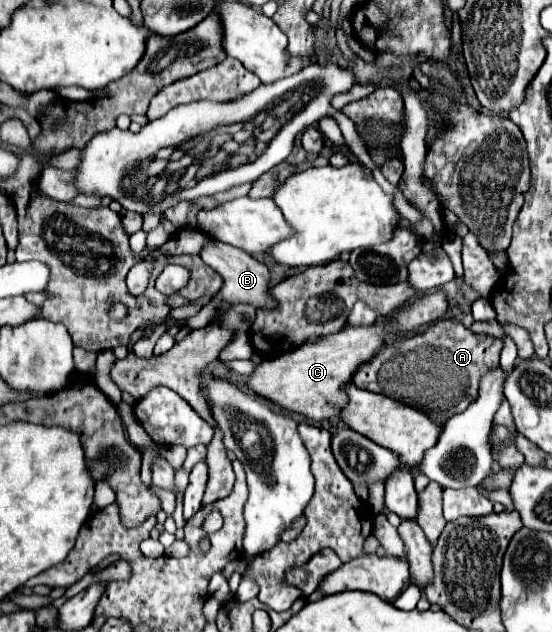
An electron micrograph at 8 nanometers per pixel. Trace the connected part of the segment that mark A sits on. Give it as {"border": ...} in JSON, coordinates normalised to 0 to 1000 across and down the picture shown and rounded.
{"border":[[[797,506],[768,528],[721,538],[703,544],[703,551],[692,551],[688,563],[649,582],[638,608],[750,642],[793,671],[804,671],[815,658],[841,652],[844,636],[862,633],[870,598],[902,579],[906,554],[906,535],[859,528],[826,506]]]}

